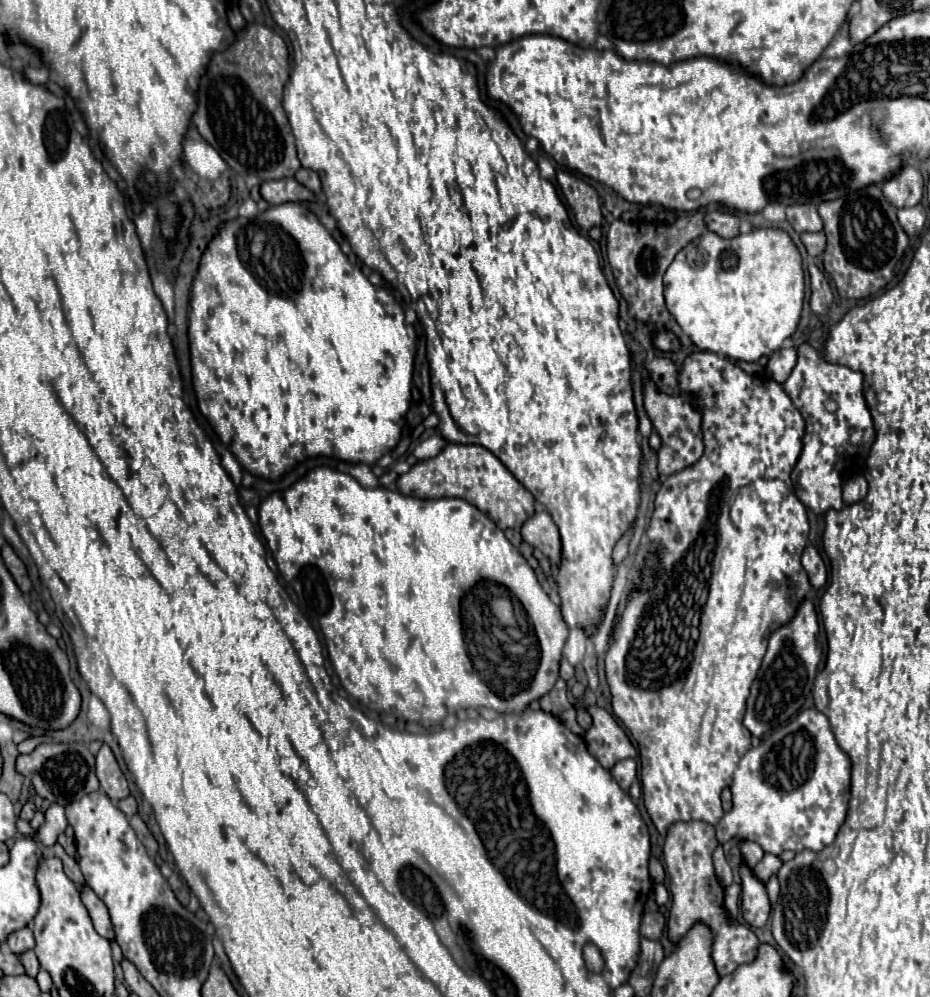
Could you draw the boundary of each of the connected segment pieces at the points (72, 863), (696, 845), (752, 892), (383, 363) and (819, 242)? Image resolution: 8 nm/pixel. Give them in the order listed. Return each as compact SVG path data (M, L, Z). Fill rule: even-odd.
M54 845L54 851L56 851L56 855L64 861L64 873L66 873L66 875L68 875L68 877L82 889L86 883L84 883L84 875L82 875L82 871L80 871L76 859L68 857L60 845Z
M688 821L688 823L674 823L666 835L664 843L664 861L666 873L670 879L670 893L672 893L672 909L668 919L668 939L678 943L688 929L696 923L704 923L710 927L712 939L712 961L720 977L730 975L738 965L752 963L758 953L758 937L752 929L744 925L732 925L728 913L724 909L724 885L716 877L712 853L718 847L714 827L704 821Z
M748 867L740 869L742 875L742 917L752 927L764 927L770 917L770 899L762 881L754 877Z
M284 203L266 209L264 213L258 215L258 227L268 233L268 241L260 257L248 257L244 249L244 259L242 259L238 241L244 237L246 245L246 231L244 231L244 219L240 217L222 223L218 233L202 253L198 273L192 283L190 315L188 315L192 383L198 407L202 415L210 421L214 431L218 433L224 447L228 447L230 453L234 453L234 457L240 461L240 465L254 475L266 479L280 479L292 465L304 461L306 457L316 457L316 455L372 465L384 453L394 449L394 445L398 443L400 429L404 425L404 417L410 407L410 387L412 387L412 369L414 369L414 351L416 351L414 327L406 323L404 311L394 299L394 295L380 285L372 285L368 277L362 273L362 269L358 265L352 265L350 259L342 253L340 245L326 231L320 219L300 203Z
M802 233L800 239L802 239L808 255L812 255L812 257L820 255L820 253L824 251L824 247L826 247L826 237L824 237L824 233Z

